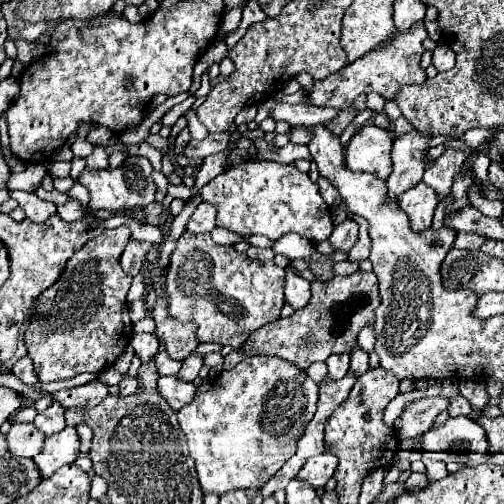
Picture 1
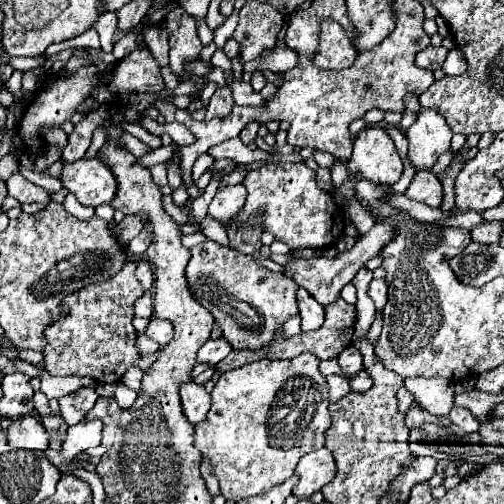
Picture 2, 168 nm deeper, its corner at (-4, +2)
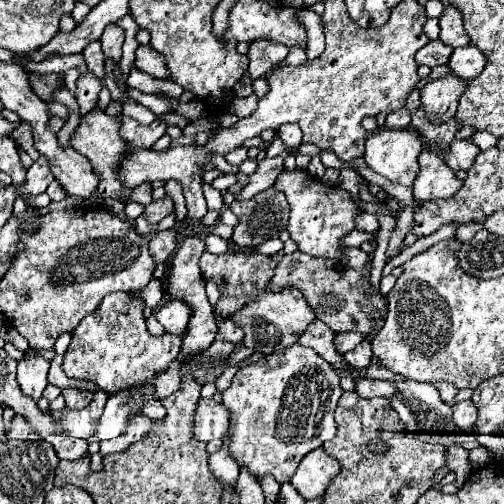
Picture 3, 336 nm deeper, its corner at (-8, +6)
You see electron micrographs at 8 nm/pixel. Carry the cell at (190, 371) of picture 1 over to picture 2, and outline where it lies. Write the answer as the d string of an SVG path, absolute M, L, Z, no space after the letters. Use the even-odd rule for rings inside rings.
M220 336L216 340L208 340L200 350L198 350L198 362L208 362L212 366L216 366L220 360L224 360L230 354L232 346Z

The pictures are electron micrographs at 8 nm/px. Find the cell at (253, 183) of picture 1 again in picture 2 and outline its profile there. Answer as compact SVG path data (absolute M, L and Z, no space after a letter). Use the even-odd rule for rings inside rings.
M304 162L266 164L260 170L252 170L244 184L248 188L248 198L244 208L234 216L236 224L250 220L262 208L268 208L268 212L264 212L264 230L272 232L276 240L288 244L292 252L306 248L320 250L334 244L334 240L342 234L340 208L334 204L328 192L318 188L316 172Z

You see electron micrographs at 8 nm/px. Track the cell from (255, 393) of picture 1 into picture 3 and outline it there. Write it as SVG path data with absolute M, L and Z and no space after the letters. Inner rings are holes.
M292 344L280 352L272 352L270 356L254 364L242 366L232 378L230 388L222 392L222 404L230 410L230 426L226 432L230 456L256 480L272 474L280 484L290 482L300 460L308 452L320 448L326 440L332 440L336 436L334 408L340 394L342 388L336 370L324 358L320 358L320 354L302 344Z

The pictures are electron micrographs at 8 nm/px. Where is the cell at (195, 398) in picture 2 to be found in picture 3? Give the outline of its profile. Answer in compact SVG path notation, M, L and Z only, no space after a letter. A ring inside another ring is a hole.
M200 398L194 416L194 438L200 442L222 438L226 434L229 420L230 413L224 405L212 398Z

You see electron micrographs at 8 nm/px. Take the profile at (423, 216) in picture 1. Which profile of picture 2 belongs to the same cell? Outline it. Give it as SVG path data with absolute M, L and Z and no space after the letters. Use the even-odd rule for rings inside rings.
M418 170L406 190L406 196L418 202L424 202L432 208L440 208L444 194L442 194L440 180L430 170Z

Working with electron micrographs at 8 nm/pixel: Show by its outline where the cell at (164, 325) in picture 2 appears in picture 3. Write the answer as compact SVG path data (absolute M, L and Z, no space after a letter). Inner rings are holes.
M170 300L168 304L160 306L160 310L156 312L156 318L166 328L166 332L180 334L186 330L186 324L190 318L190 308L180 300Z

